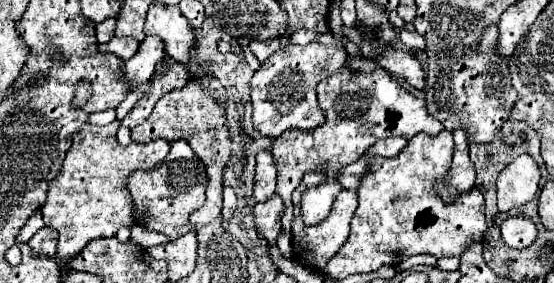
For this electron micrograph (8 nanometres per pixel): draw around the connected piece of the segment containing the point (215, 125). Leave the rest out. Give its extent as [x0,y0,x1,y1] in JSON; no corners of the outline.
[132,79,232,229]

